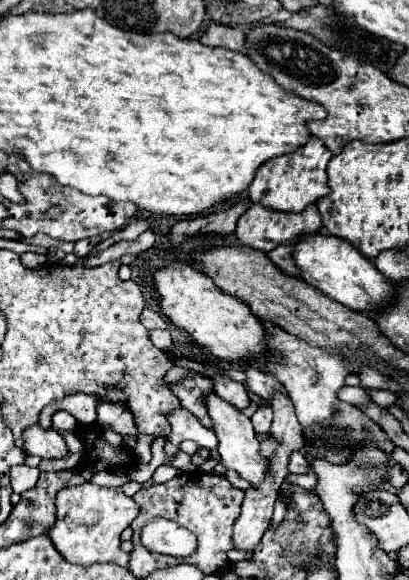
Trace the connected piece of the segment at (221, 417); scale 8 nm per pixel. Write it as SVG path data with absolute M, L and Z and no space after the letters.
M211 394L207 398L207 410L209 410L209 416L213 420L213 430L219 438L221 464L227 470L235 470L251 486L261 486L267 472L269 472L269 458L263 458L259 454L259 440L255 438L255 430L251 426L251 420L245 414L239 414L239 410L235 410L229 402L223 402L215 394Z

